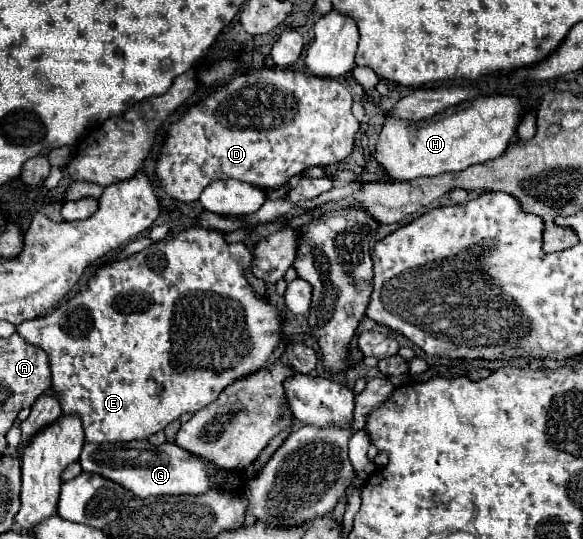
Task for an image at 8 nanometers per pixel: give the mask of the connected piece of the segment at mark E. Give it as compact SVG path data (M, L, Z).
M188 228L174 236L172 240L164 244L156 244L152 248L146 248L142 252L136 252L124 260L114 260L96 270L96 274L88 280L88 284L76 292L72 300L66 300L60 308L52 310L50 314L34 320L26 320L20 326L16 326L16 332L22 334L22 338L28 344L40 346L48 354L50 370L52 370L52 392L62 408L62 416L80 416L86 442L102 444L102 442L128 442L128 440L146 440L150 434L156 434L164 430L170 422L178 420L182 414L194 414L200 408L208 406L218 398L218 394L232 384L234 380L254 372L256 368L264 368L272 352L282 342L282 326L284 326L284 312L278 310L266 296L260 296L252 284L248 282L246 274L252 270L254 254L248 250L246 244L228 244L224 240L222 232L202 230L202 228Z

